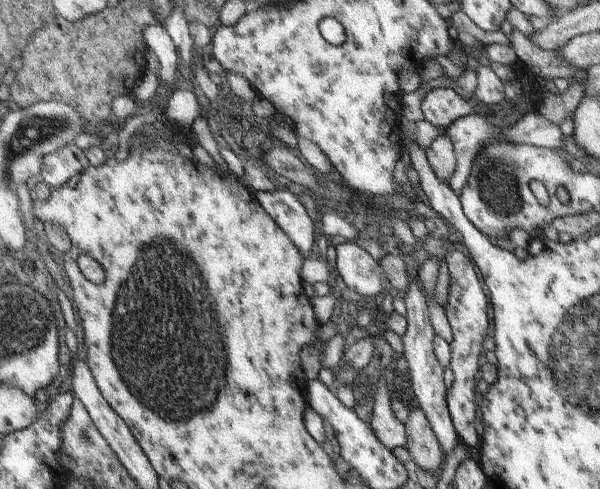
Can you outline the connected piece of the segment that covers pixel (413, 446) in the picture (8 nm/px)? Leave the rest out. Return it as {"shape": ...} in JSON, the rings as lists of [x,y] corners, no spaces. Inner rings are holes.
{"shape":[[[422,407],[412,409],[405,424],[407,449],[415,465],[434,473],[442,463],[442,450]]]}

